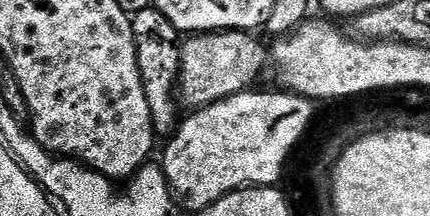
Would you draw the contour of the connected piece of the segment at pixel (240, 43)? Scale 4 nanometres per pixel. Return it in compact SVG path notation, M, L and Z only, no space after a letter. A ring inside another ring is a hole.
M240 30L197 32L184 39L181 48L179 102L190 111L202 110L224 98L243 94L258 85L257 77L268 67L271 54L256 42L254 35Z

